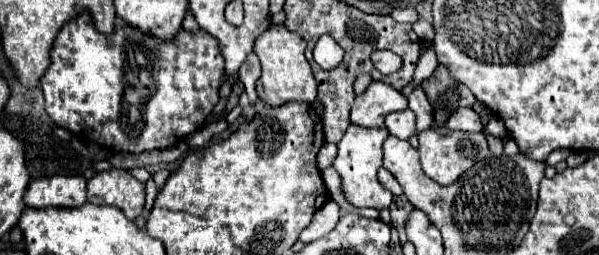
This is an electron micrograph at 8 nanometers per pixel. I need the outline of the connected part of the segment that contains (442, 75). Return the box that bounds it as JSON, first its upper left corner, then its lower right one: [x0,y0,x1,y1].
[421,65,475,127]

